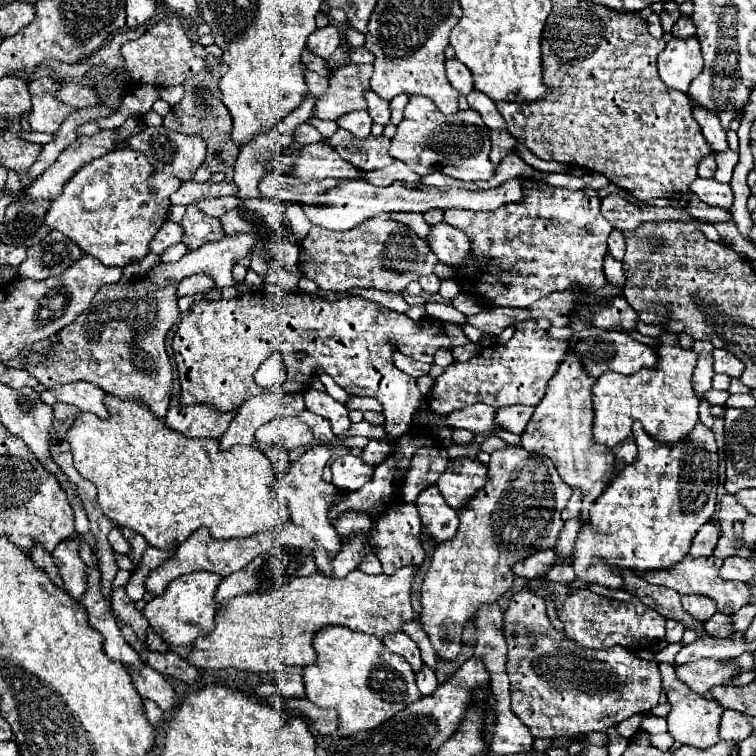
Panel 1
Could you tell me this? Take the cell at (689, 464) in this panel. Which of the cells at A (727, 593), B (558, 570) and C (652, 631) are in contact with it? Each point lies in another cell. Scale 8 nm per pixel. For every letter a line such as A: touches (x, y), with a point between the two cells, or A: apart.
A: touches (663, 568)
B: touches (575, 574)
C: touches (576, 588)

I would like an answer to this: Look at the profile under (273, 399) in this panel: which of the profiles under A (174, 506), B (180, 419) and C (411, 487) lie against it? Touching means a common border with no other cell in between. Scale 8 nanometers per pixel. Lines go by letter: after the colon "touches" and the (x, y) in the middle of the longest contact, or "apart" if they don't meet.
A: touches (233, 445)
B: touches (229, 424)
C: apart

